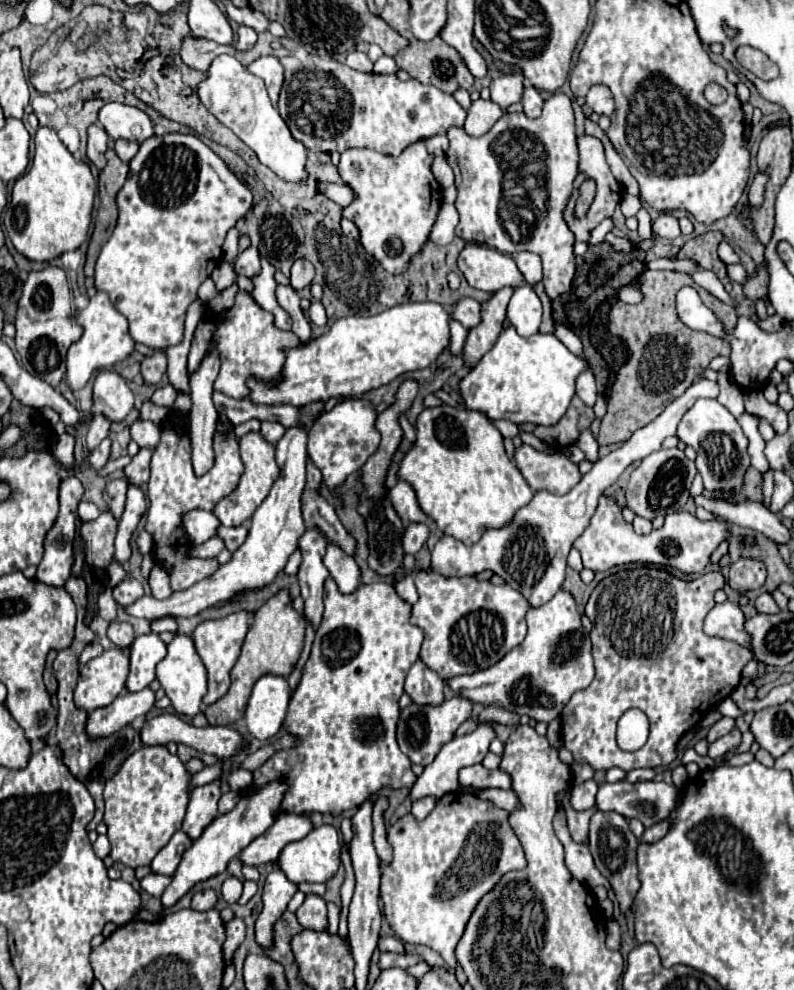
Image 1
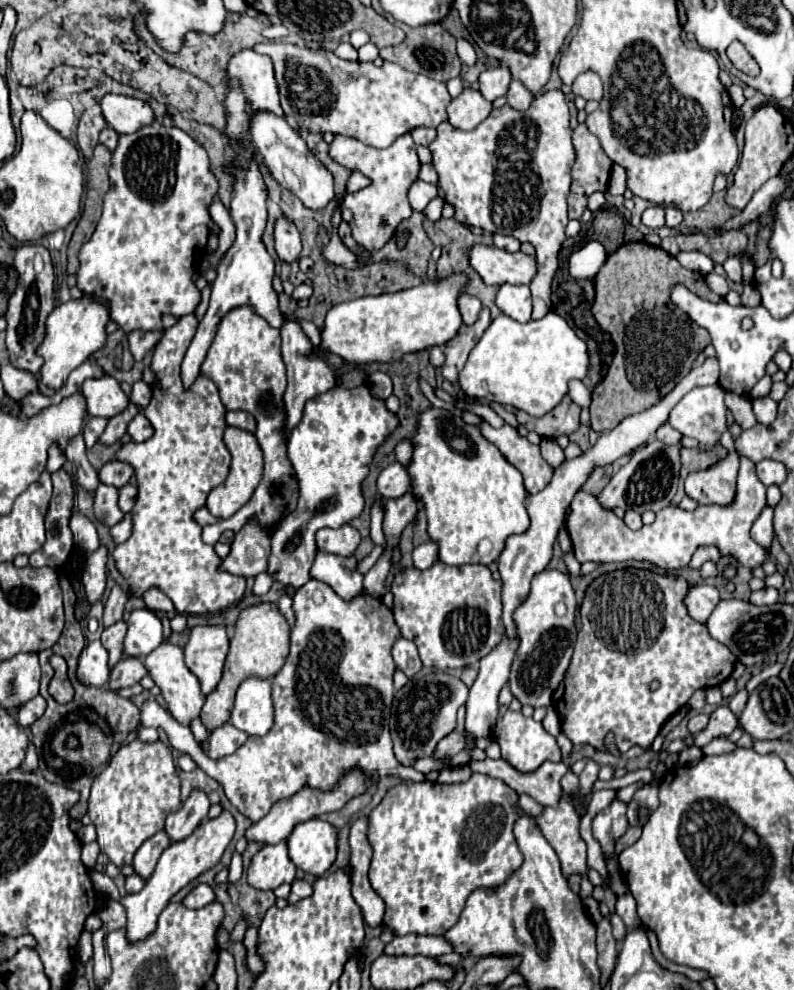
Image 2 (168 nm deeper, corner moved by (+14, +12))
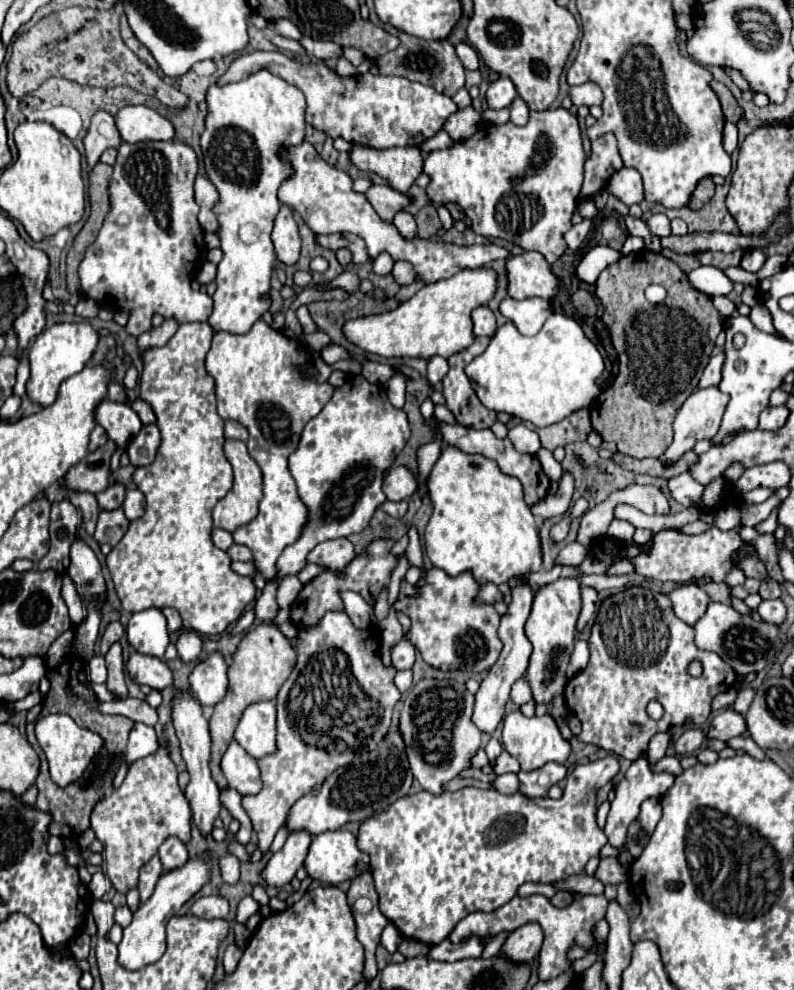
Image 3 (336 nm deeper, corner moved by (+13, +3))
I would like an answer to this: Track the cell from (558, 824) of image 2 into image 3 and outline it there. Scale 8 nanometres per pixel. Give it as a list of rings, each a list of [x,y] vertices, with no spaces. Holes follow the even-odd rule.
[[[613,754],[579,764],[567,776],[567,786],[559,800],[529,798],[523,794],[503,796],[497,790],[483,788],[461,788],[457,792],[445,792],[443,796],[419,792],[399,798],[385,812],[365,820],[357,834],[359,848],[371,856],[381,912],[403,936],[433,946],[443,942],[467,914],[493,912],[507,904],[523,882],[551,884],[581,874],[587,860],[599,856],[601,848],[607,844],[605,832],[595,824],[595,794],[613,780],[617,772],[619,760]]]

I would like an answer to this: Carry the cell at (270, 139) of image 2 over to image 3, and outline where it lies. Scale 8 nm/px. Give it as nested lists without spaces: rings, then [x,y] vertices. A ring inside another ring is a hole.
[[[303,142],[295,148],[285,150],[283,158],[291,162],[295,174],[289,176],[279,188],[281,204],[287,204],[295,212],[299,212],[299,216],[305,220],[305,224],[315,234],[343,234],[343,232],[357,234],[359,238],[365,240],[371,260],[375,260],[381,252],[387,252],[391,254],[395,262],[405,260],[413,264],[417,280],[425,284],[451,278],[453,274],[465,268],[481,268],[493,260],[509,258],[509,252],[497,244],[457,246],[457,244],[447,244],[447,242],[433,242],[433,240],[419,238],[419,236],[411,240],[403,238],[393,222],[385,222],[379,218],[379,214],[373,210],[365,194],[359,194],[353,190],[351,176],[343,170],[329,166],[309,142]]]

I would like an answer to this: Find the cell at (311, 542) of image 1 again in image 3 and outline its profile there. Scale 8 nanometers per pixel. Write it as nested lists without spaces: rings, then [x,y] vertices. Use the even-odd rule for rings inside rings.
[[[359,374],[335,388],[333,398],[315,418],[307,422],[299,440],[299,448],[289,456],[289,470],[297,482],[301,500],[309,508],[309,522],[301,538],[287,546],[279,556],[279,576],[267,582],[263,594],[255,602],[253,610],[257,620],[271,622],[276,617],[279,610],[276,601],[279,580],[287,574],[297,574],[305,566],[307,554],[319,542],[331,540],[335,536],[351,536],[367,528],[377,506],[387,500],[381,490],[383,476],[407,440],[407,414],[389,402],[381,384],[371,384]]]

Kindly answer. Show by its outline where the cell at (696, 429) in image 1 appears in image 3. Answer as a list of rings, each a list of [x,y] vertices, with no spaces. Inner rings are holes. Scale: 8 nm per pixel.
[[[717,386],[713,388],[699,388],[695,390],[687,400],[685,404],[681,406],[681,410],[677,412],[675,416],[675,422],[673,422],[673,430],[675,430],[675,438],[673,438],[673,444],[661,454],[661,462],[663,466],[671,466],[675,464],[687,450],[691,450],[695,446],[695,442],[707,438],[711,440],[717,430],[719,430],[719,424],[721,424],[721,416],[725,412],[725,406],[729,402],[729,394],[723,394]]]

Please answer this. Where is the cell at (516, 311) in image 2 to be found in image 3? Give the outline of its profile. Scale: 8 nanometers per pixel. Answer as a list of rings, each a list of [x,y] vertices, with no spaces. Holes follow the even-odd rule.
[[[505,298],[499,310],[517,326],[521,334],[533,336],[543,328],[545,320],[549,318],[551,304],[549,300],[543,300],[543,298],[527,298],[527,300]]]

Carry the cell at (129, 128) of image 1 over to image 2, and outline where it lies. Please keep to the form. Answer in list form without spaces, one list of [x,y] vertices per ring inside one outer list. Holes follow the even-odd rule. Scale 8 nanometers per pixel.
[[[108,93],[104,95],[104,99],[100,99],[100,107],[106,123],[118,133],[134,133],[154,121],[150,105],[134,97]]]

